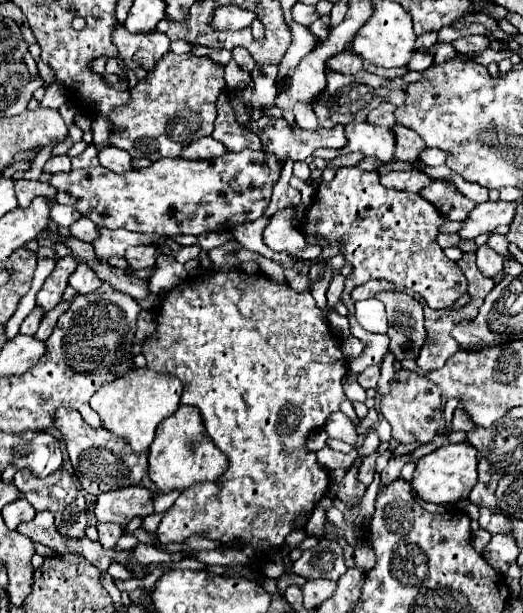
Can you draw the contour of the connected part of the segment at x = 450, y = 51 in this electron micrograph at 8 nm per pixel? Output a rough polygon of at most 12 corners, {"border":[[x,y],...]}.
{"border":[[438,41],[435,64],[449,61],[458,54],[451,43]]}

